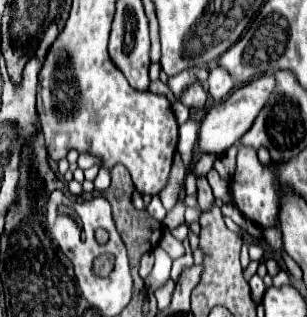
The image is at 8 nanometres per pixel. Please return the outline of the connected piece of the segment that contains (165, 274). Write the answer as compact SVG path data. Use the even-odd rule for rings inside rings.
M154 251L154 257L156 257L156 263L154 263L154 269L150 273L150 277L146 279L146 289L148 289L148 295L152 297L152 293L162 287L168 279L170 279L170 267L172 267L172 259L168 257L168 253L164 251Z

